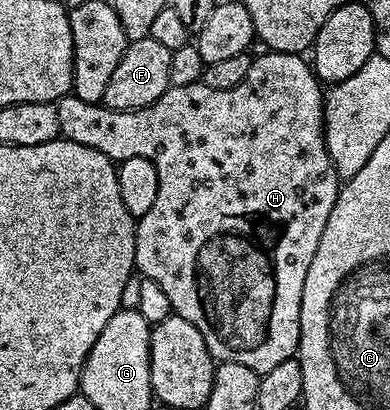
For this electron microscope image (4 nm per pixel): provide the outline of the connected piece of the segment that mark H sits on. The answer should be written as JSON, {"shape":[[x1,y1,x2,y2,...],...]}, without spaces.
{"shape":[[277,50,263,53,257,53,253,57,250,72,246,72,246,80,242,80,238,88,210,88,203,80,186,84,184,87,169,85,168,91,158,96,154,104,141,110,110,110,101,103,78,100,75,96,61,98,55,103,61,139,74,144,86,144,88,150,102,152,104,157,117,163,125,162,134,156,142,156,150,160,154,168,158,168,158,196,150,207,150,212,146,212,146,216,136,222,135,269,164,293,164,298,172,305,174,313,190,320,190,324,194,324,194,328,202,332,202,340,206,340,206,348,216,362,246,364,246,368,254,368,259,375,270,372,270,368,282,364,282,360,293,357,299,351,302,288,306,284,306,272,310,272,310,260,314,260,314,252,318,252,318,240,322,240,322,232,326,232,326,220,330,220,330,212,334,212,334,204,338,200,342,185,342,179,334,168,324,139,326,94,315,70,298,54]]}

